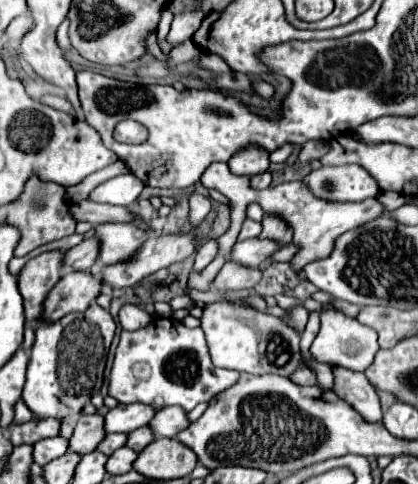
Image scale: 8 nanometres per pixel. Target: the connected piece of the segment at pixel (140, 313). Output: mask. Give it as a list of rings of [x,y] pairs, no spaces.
[[[124,305],[120,309],[120,325],[124,331],[136,331],[142,329],[146,325],[150,325],[152,315],[148,315],[144,309],[136,307],[136,305]]]

